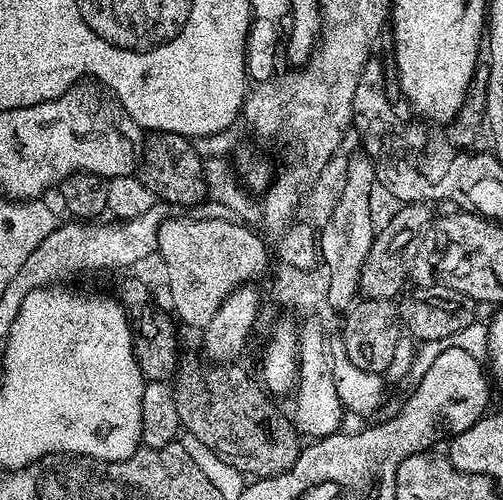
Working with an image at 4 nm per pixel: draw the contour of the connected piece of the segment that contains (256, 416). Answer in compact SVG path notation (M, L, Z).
M190 361L181 366L176 374L174 385L174 398L176 399L176 411L180 411L182 429L189 436L200 439L204 447L212 447L224 463L236 467L247 478L275 477L284 471L288 471L296 463L300 452L300 434L295 429L293 420L286 417L273 405L271 394L257 380L254 381L242 369L238 367L215 367L213 364L201 365L198 361Z

